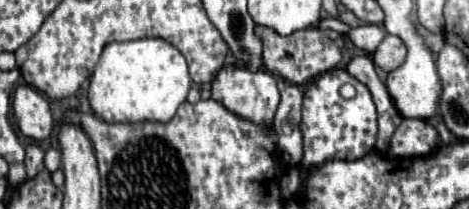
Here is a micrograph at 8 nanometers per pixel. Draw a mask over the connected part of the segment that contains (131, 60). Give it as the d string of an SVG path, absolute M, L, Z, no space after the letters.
M143 38L133 42L109 42L95 66L89 86L89 104L97 118L105 122L169 122L179 104L187 100L191 78L185 56L163 38Z

